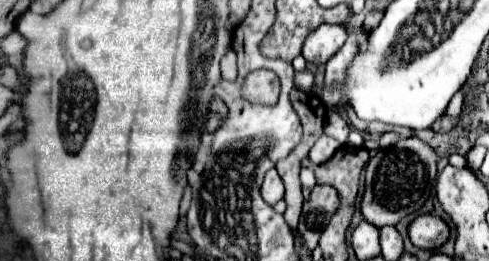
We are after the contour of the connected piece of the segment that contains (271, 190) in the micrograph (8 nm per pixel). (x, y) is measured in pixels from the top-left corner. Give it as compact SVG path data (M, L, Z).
M270 169L264 177L264 183L262 183L262 197L268 205L276 205L282 197L284 197L284 183L282 179L278 177L276 169Z

